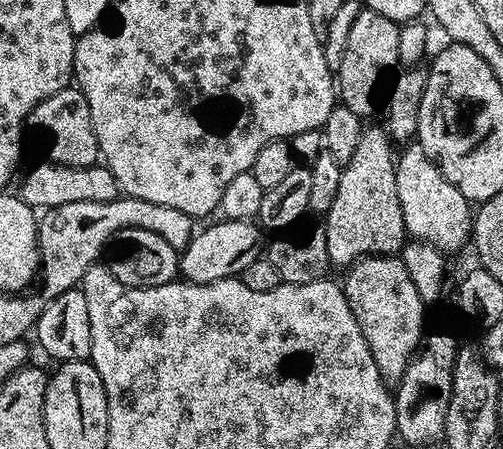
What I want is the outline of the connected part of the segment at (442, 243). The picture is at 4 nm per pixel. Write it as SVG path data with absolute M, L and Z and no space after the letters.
M408 143L399 150L396 157L396 182L398 183L398 203L402 203L402 219L404 220L404 232L409 238L417 241L425 241L434 247L438 247L441 253L451 255L455 249L460 249L469 244L472 235L472 223L474 209L469 201L442 175L442 171L434 161L426 155L424 148L418 143Z

